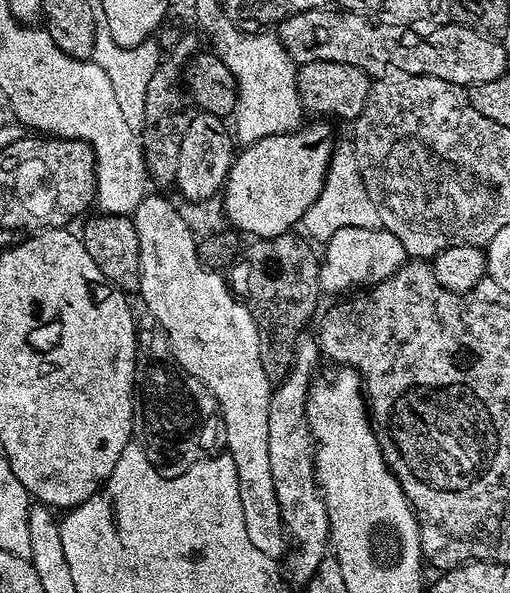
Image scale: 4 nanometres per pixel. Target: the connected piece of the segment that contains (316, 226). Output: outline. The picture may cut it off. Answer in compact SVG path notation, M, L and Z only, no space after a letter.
M338 142L333 152L333 160L329 163L329 171L325 175L325 184L311 209L307 209L303 220L304 234L313 239L328 240L337 227L375 227L379 224L379 213L363 185L363 177L359 173L359 165L355 161L352 142Z

